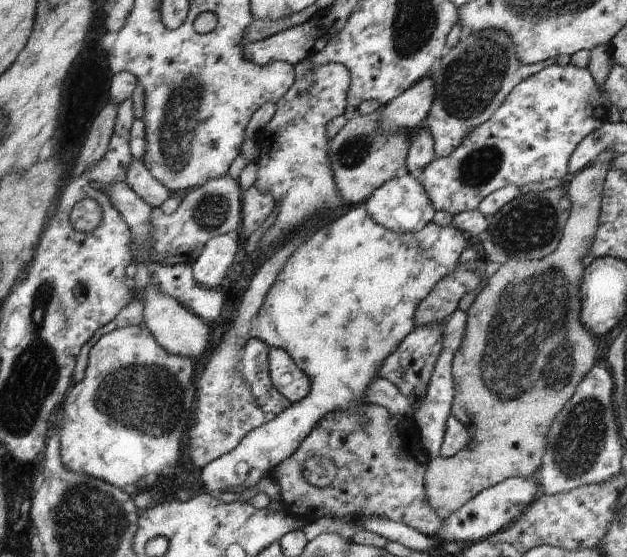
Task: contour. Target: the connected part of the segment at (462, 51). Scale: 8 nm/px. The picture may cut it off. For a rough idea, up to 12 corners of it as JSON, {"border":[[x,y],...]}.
{"border":[[505,31],[464,35],[429,75],[436,157],[491,119],[521,65]]}

